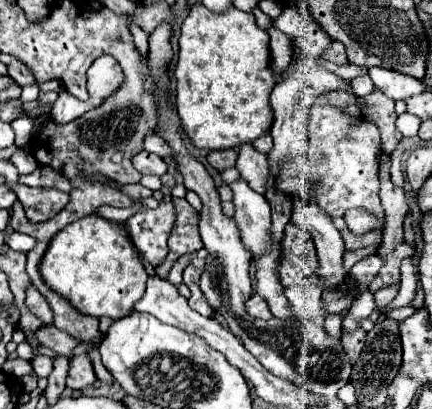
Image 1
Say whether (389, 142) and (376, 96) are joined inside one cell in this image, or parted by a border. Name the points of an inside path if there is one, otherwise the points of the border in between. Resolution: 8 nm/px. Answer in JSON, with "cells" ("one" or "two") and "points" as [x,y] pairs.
{"cells":"one","points":[[382,119]]}

